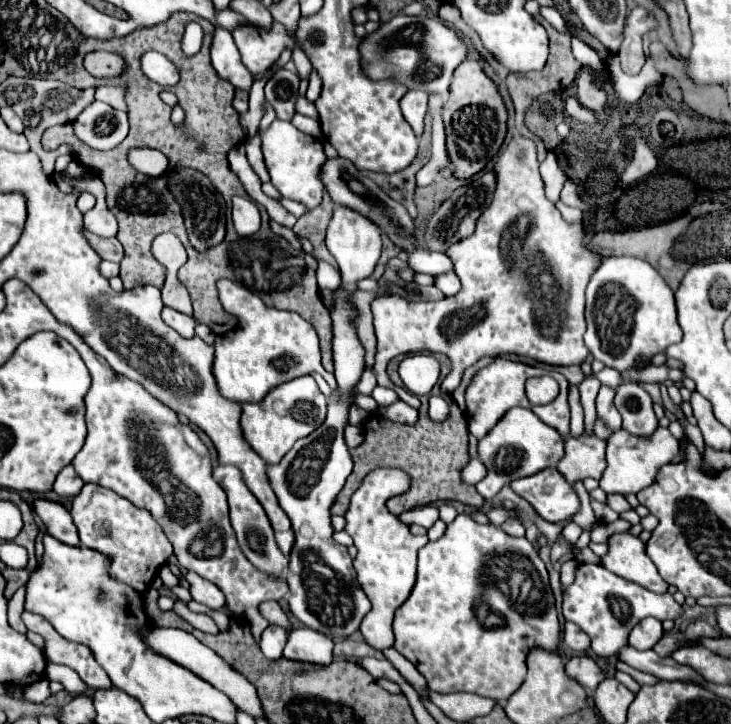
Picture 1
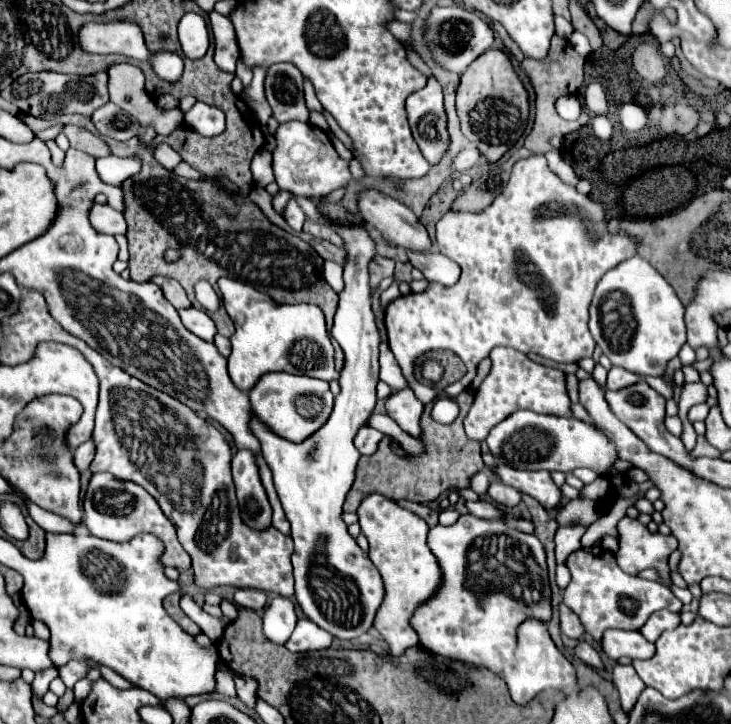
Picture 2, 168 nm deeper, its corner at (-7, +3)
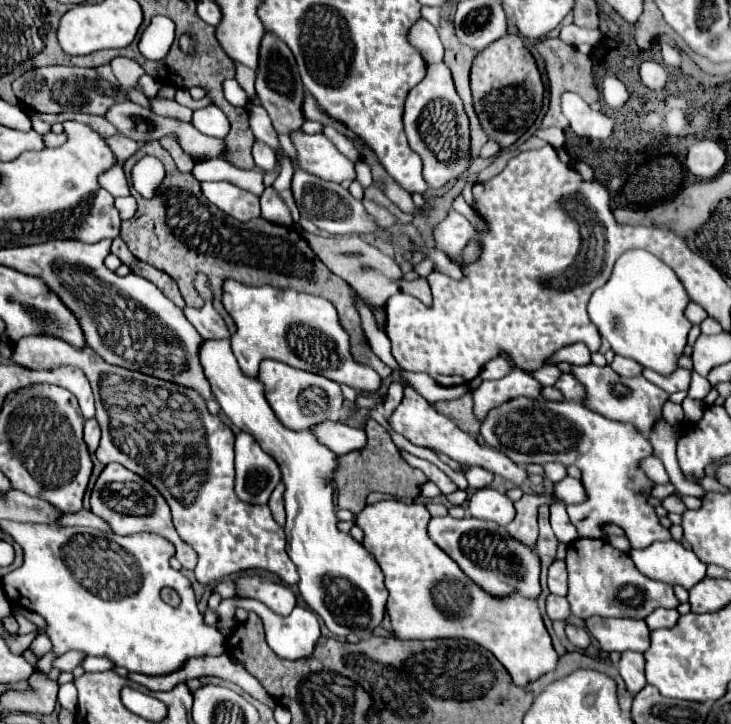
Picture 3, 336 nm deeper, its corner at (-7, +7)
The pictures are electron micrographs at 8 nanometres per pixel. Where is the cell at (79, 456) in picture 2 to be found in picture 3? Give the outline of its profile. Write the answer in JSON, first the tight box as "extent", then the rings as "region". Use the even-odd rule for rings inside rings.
{"extent":[85,417,101,453],"region":[[[95,417],[87,419],[85,421],[85,443],[87,443],[87,447],[89,447],[91,453],[95,453],[97,445],[99,445],[99,437],[101,437],[101,429],[99,429],[97,419]]]}

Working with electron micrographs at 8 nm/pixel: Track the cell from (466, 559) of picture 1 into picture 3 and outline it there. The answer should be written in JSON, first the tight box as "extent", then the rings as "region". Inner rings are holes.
{"extent":[427,517,539,599],"region":[[[431,517],[427,525],[429,537],[487,593],[491,595],[511,595],[519,593],[529,599],[537,599],[539,587],[539,557],[533,549],[511,539],[511,535],[491,521],[481,521],[473,517],[453,519],[453,517]]]}

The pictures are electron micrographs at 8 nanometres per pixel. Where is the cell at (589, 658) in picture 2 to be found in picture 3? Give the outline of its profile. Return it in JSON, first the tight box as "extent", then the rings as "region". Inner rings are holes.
{"extent":[565,621,591,649],"region":[[[569,621],[565,623],[565,635],[567,635],[567,639],[569,639],[575,647],[579,647],[579,649],[585,649],[585,647],[591,643],[587,631],[585,631],[583,627],[579,627],[579,625],[569,623]]]}

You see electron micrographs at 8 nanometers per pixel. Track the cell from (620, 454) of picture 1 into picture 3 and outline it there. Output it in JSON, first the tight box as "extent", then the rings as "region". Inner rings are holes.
{"extent":[663,401,683,425],"region":[[[667,401],[667,403],[663,405],[663,419],[665,419],[667,423],[671,423],[671,425],[679,425],[679,423],[683,421],[683,407],[677,405],[677,403]]]}

